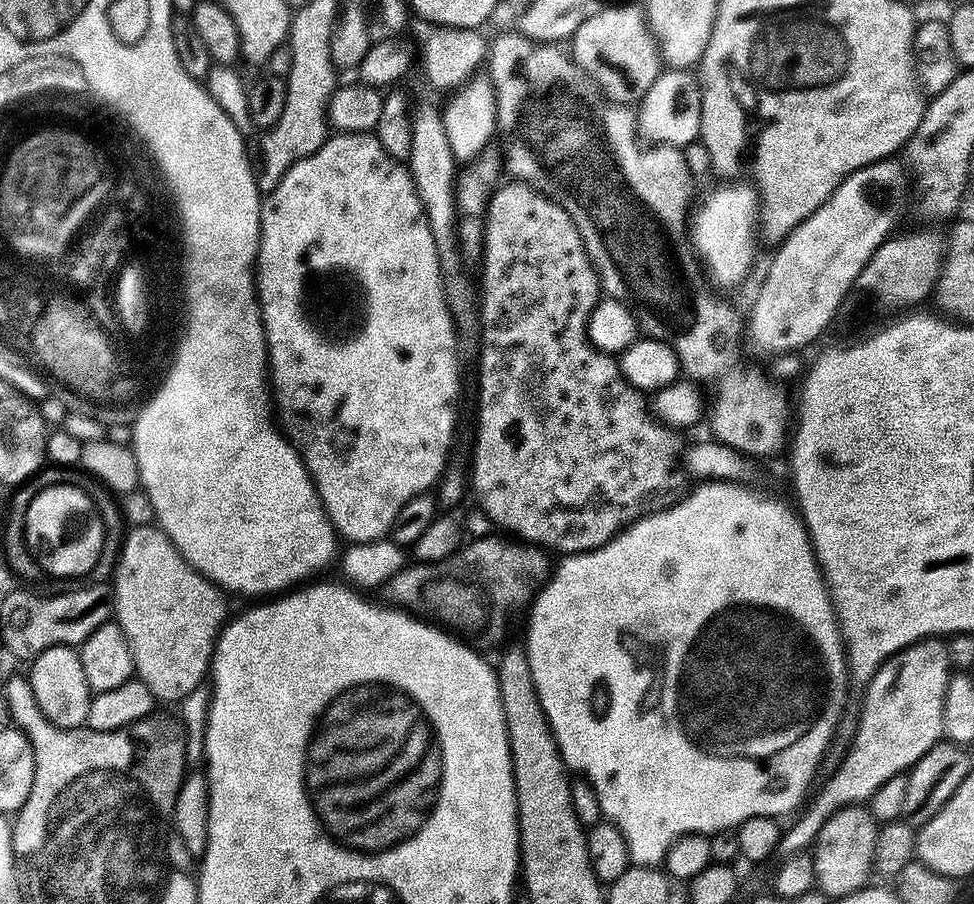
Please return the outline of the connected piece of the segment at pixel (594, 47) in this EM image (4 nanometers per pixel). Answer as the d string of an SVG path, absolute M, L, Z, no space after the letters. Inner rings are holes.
M624 4L621 8L604 8L601 12L593 11L588 14L570 37L571 44L572 59L598 82L599 91L609 100L628 102L631 101L632 94L636 100L643 99L662 70L661 53L647 22L645 11L641 7L635 8L632 4Z

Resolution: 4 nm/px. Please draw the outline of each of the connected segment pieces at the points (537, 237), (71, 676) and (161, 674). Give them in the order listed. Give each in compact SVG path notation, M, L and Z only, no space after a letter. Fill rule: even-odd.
M507 182L501 183L499 187L493 191L491 198L488 199L488 210L484 214L484 255L482 257L482 265L484 264L484 273L480 276L480 284L478 280L478 341L480 340L480 409L476 412L476 445L472 448L472 472L470 468L470 492L476 495L476 504L497 524L505 533L511 534L513 537L519 538L521 541L529 544L537 545L545 550L551 550L553 553L571 554L574 552L589 552L595 548L602 547L606 542L613 540L623 528L640 519L641 516L647 516L648 513L657 511L658 506L664 506L673 499L672 491L680 484L681 469L678 467L678 457L682 452L682 443L675 431L667 428L666 425L660 423L650 411L649 401L646 399L645 393L640 392L637 388L631 388L626 382L624 375L620 373L620 365L615 355L607 352L600 352L588 341L588 318L594 306L602 299L602 285L598 274L594 270L594 266L590 262L590 258L586 254L586 246L582 242L582 238L578 234L578 230L574 226L574 222L570 218L570 214L566 214L566 210L562 210L562 206L557 204L549 196L543 196L541 192L536 191L528 184L523 182Z
M71 644L50 646L31 661L30 667L32 669L26 672L28 681L42 714L49 722L59 728L85 727L90 710L90 689L86 682L86 670L82 670L79 651Z
M159 527L134 528L127 534L129 536L124 540L124 549L120 552L120 565L116 568L114 620L115 623L120 625L120 629L124 631L124 636L128 639L128 645L132 651L132 666L137 679L141 680L147 686L157 701L168 700L174 704L190 694L195 687L200 686L209 673L213 647L219 639L220 629L223 628L228 618L228 613L226 614L226 602L224 600L226 596L212 581L207 580L202 573L197 572L196 569L190 567L185 562L183 554L173 546L172 539L164 532L161 532Z

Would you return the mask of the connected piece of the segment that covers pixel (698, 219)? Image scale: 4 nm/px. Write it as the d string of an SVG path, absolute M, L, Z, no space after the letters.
M720 182L700 205L695 205L696 213L694 208L690 216L691 247L706 269L707 279L711 283L713 280L720 288L738 287L747 278L756 260L758 192L751 183L736 183L740 182Z

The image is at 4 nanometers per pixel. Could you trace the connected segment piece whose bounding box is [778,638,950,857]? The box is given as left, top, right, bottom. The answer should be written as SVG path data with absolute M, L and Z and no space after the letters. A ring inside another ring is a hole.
M940 638L919 640L880 664L863 689L864 705L848 753L841 758L836 773L815 789L816 797L814 792L795 817L797 820L783 829L778 849L781 857L808 852L816 843L818 830L839 808L863 805L882 782L907 773L934 745L941 743L943 700L949 677L948 645Z

